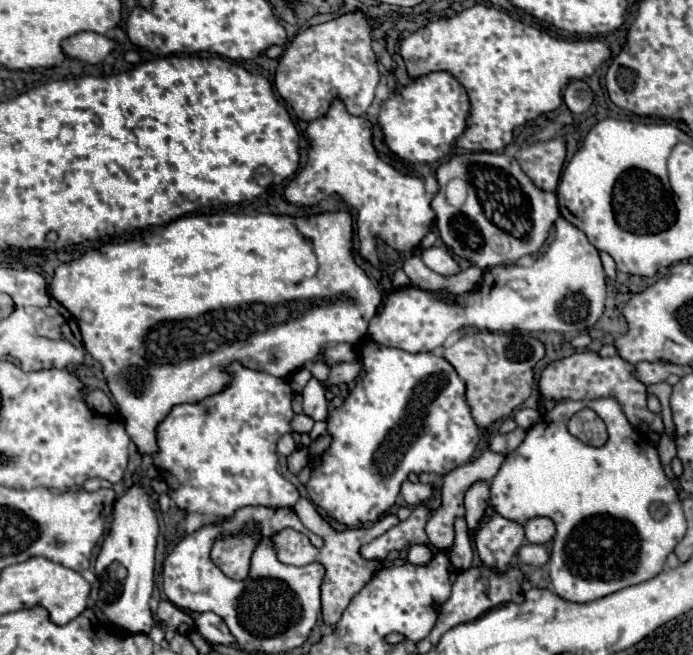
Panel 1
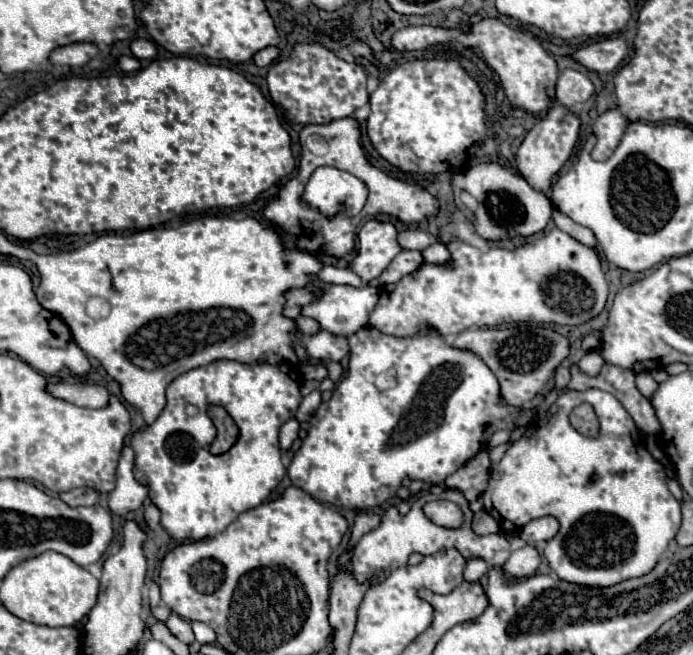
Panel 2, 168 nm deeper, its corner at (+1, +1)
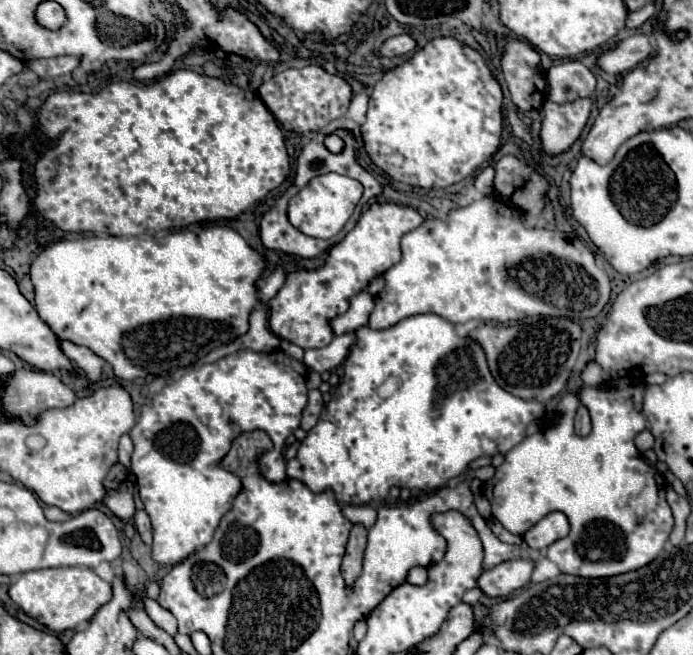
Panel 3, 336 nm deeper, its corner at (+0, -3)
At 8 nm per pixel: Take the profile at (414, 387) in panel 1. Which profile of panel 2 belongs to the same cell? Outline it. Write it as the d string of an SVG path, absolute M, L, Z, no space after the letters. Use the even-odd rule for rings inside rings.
M366 325L348 341L348 371L332 397L320 403L310 419L312 427L288 467L290 481L320 503L366 511L394 497L402 479L442 485L448 475L486 447L494 431L516 427L522 409L504 403L500 383L486 363L472 351L448 345L436 329L430 327L412 337L394 337Z

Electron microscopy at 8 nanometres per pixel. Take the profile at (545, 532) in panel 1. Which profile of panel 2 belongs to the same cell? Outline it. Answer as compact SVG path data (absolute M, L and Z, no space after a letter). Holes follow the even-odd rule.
M540 517L540 519L532 519L528 525L524 525L520 529L520 537L526 543L542 543L552 539L560 529L558 519L554 517Z

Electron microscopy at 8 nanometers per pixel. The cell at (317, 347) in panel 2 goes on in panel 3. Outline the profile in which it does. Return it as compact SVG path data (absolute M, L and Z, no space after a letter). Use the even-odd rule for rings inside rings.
M345 333L345 335L333 337L333 341L327 347L307 349L303 361L305 361L305 365L309 365L317 373L335 369L347 357L349 347L353 345L353 341L355 341L355 333Z

